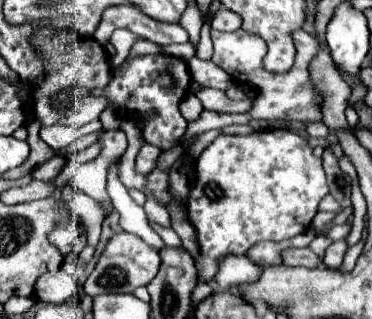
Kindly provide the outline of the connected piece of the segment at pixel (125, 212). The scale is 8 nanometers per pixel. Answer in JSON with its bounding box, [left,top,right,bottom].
[108,164,166,251]

